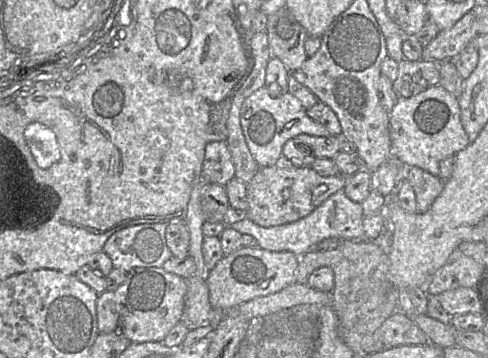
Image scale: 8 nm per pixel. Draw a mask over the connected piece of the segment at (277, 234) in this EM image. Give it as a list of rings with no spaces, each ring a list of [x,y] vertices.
[[[343,189],[338,190],[327,198],[309,215],[295,222],[283,225],[262,227],[246,218],[226,227],[233,228],[241,234],[253,236],[258,247],[272,252],[289,251],[298,257],[316,249],[316,246],[326,239],[366,240],[363,238],[363,210],[361,203],[347,197]]]

